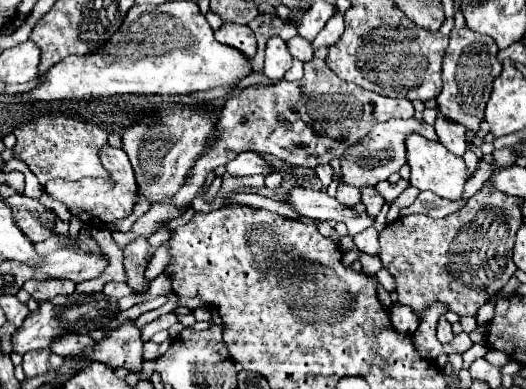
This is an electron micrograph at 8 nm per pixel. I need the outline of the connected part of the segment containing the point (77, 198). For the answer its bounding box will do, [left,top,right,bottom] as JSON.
[45,145,139,227]

